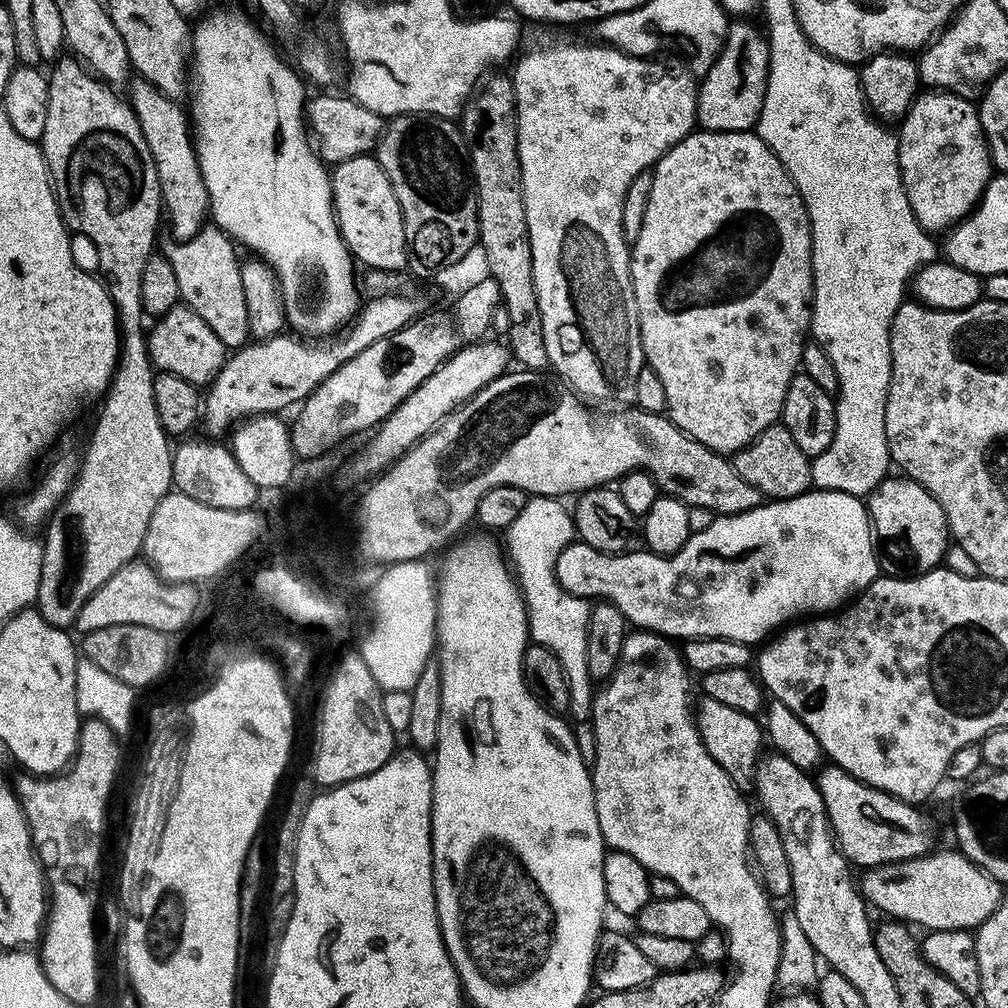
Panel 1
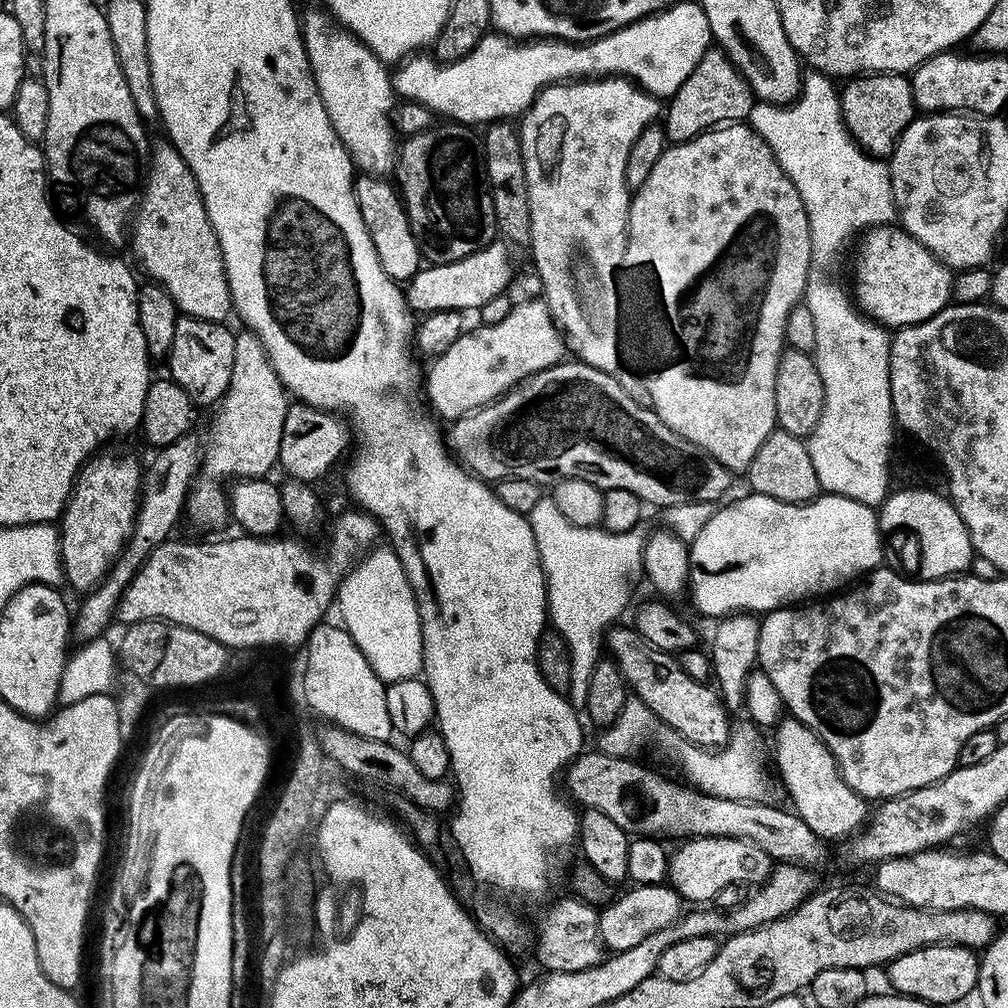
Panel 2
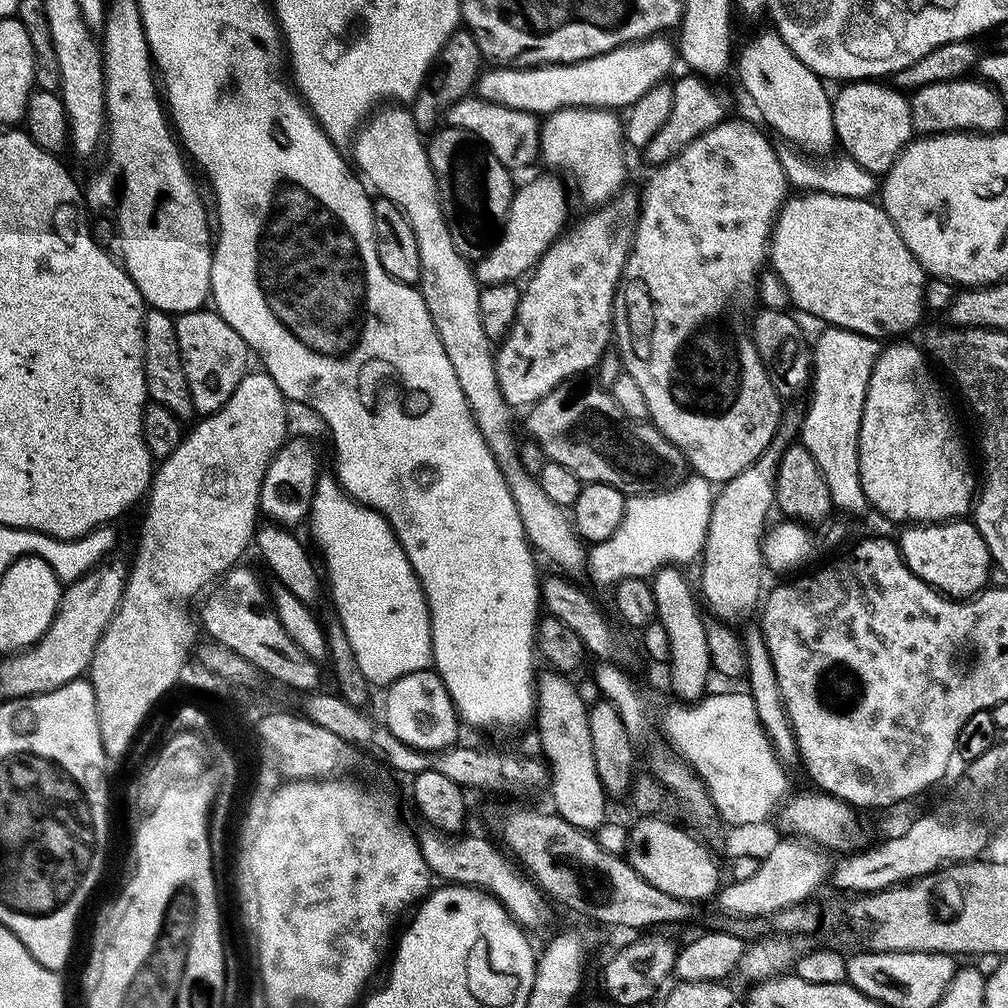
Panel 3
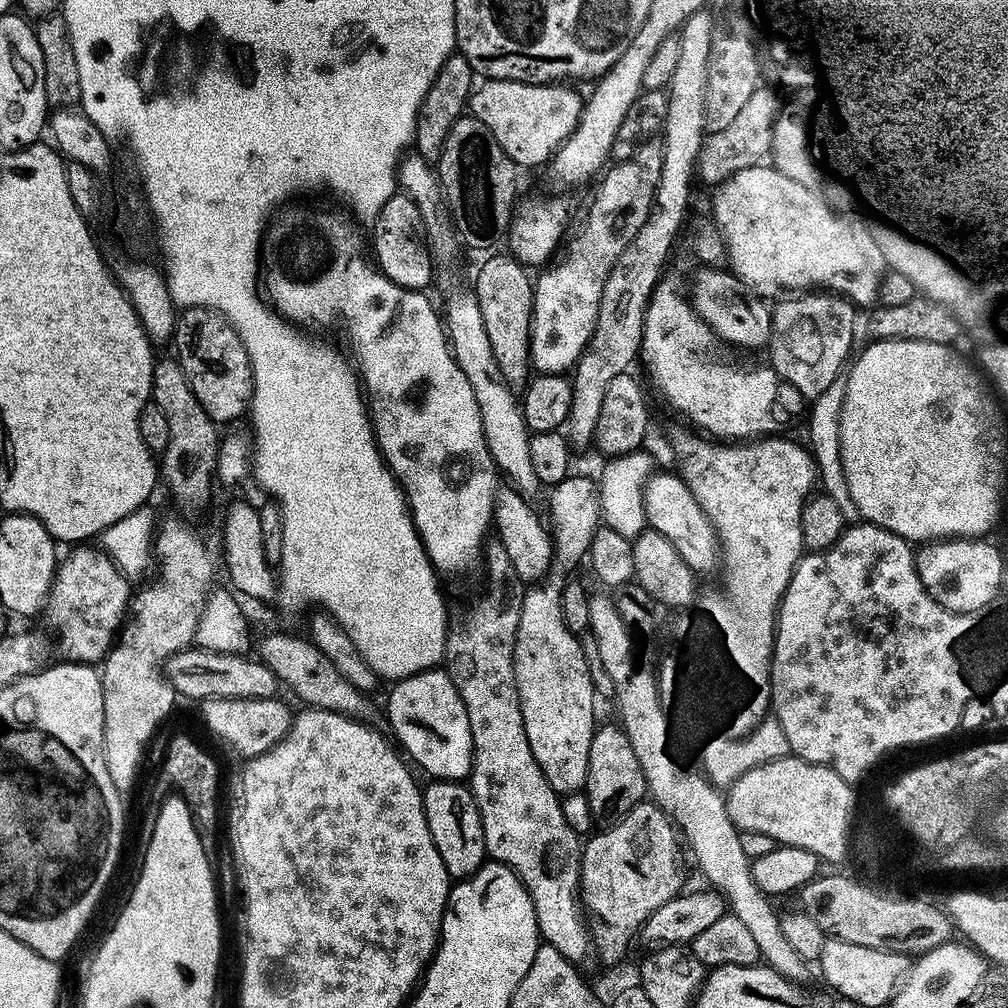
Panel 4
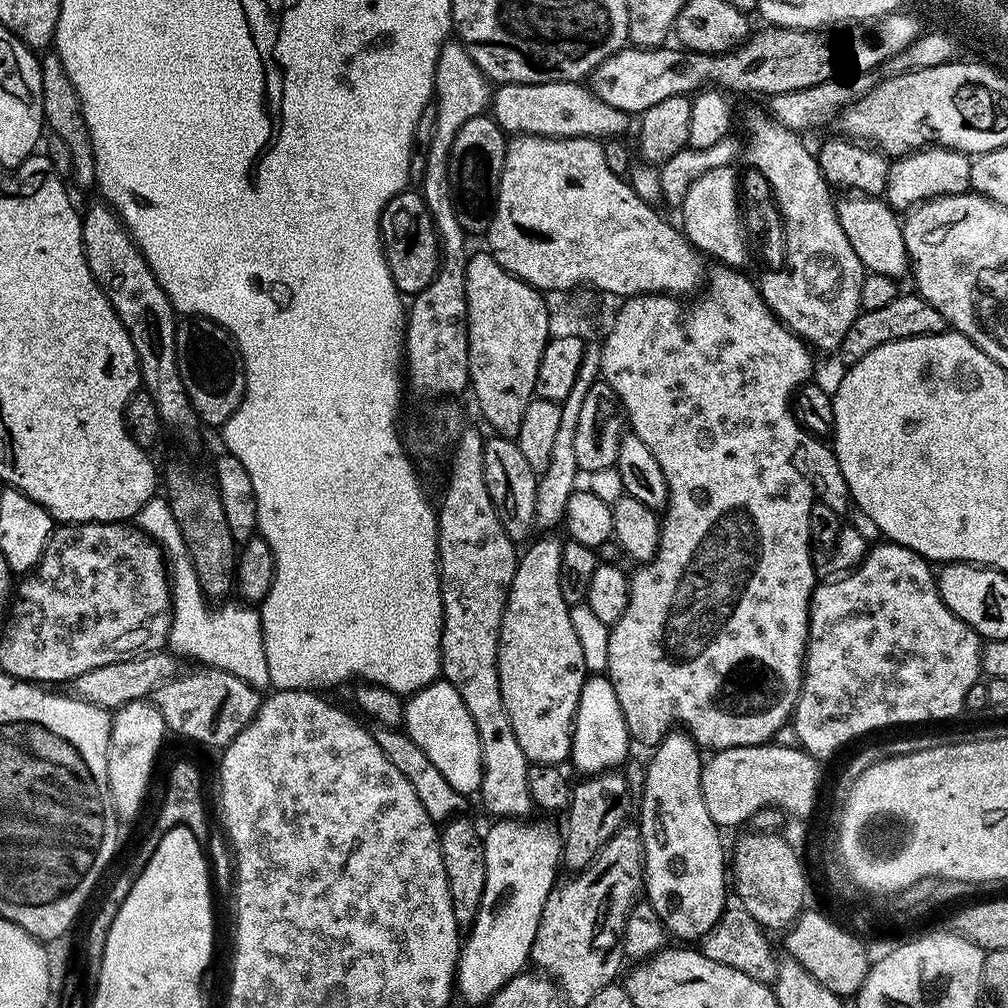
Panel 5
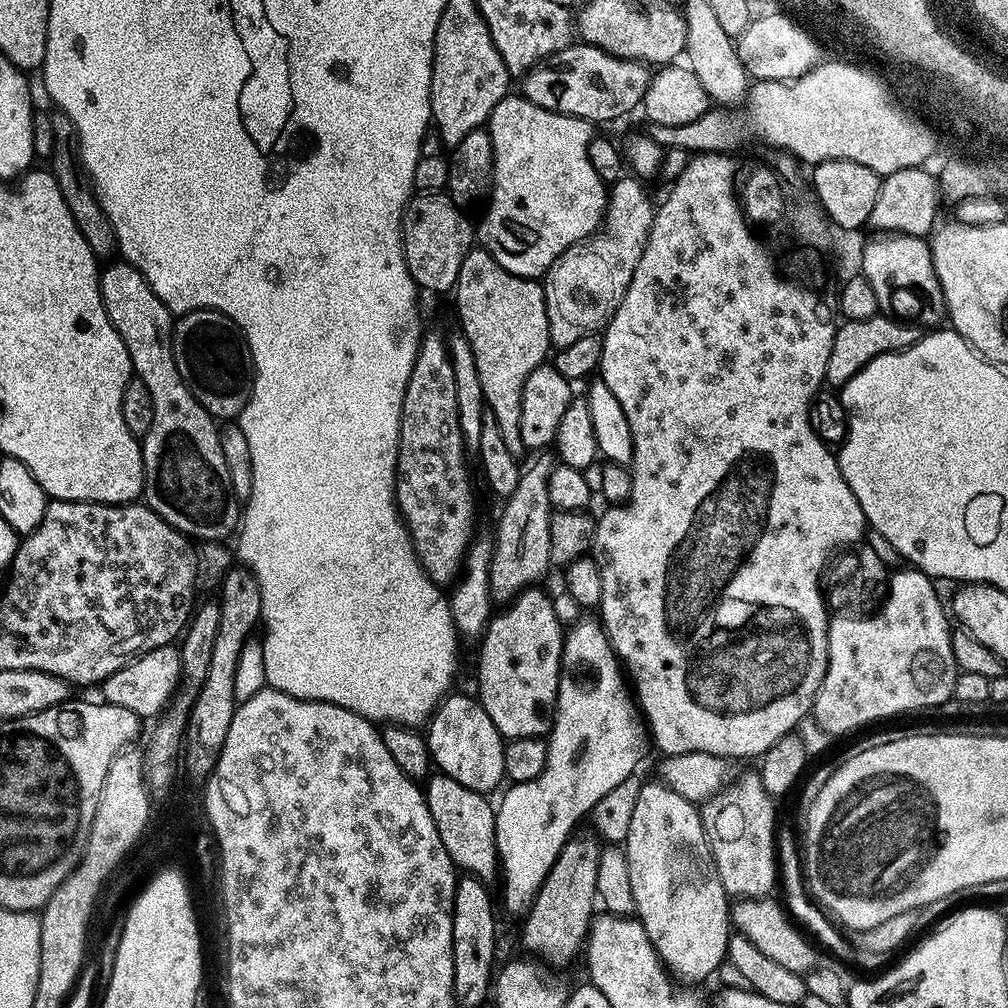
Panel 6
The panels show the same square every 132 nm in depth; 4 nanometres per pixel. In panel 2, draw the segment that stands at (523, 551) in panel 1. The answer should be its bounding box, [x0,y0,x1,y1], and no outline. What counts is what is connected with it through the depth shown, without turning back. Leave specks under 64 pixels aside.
[528,496,648,710]

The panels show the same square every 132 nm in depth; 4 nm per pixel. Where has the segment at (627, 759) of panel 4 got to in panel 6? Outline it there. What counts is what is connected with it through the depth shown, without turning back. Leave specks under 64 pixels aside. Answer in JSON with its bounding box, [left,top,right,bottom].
[520,835,602,970]

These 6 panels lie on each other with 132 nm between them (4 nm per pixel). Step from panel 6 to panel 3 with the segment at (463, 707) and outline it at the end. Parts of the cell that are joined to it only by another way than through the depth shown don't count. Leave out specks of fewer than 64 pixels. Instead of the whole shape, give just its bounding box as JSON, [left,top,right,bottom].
[382,670,458,752]

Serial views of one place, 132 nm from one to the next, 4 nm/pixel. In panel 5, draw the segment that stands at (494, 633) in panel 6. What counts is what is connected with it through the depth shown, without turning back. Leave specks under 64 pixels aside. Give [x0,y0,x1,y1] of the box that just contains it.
[498,534,586,766]

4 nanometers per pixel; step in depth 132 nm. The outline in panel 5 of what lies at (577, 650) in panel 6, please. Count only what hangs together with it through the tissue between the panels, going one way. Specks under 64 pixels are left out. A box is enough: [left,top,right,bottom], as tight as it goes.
[456,675,630,1004]

